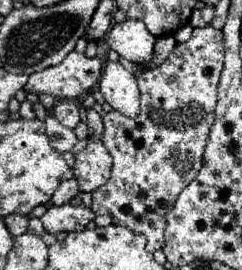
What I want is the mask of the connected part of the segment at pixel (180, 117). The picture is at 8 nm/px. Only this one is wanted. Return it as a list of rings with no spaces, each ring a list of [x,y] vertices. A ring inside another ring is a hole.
[[[212,26],[194,28],[192,38],[188,42],[176,44],[166,62],[158,68],[144,70],[138,74],[138,88],[142,94],[140,112],[136,118],[128,118],[116,110],[104,114],[104,134],[102,142],[108,148],[114,164],[110,180],[92,192],[92,210],[94,214],[112,216],[114,224],[132,230],[134,234],[146,236],[146,250],[152,254],[154,250],[164,246],[164,228],[166,228],[166,212],[174,206],[178,194],[198,176],[202,168],[202,154],[206,146],[208,132],[214,122],[216,108],[216,88],[220,80],[220,72],[224,66],[224,40],[222,30]]]

